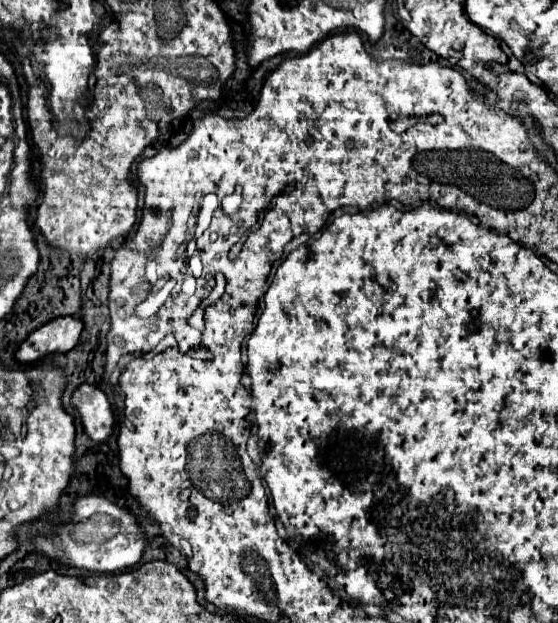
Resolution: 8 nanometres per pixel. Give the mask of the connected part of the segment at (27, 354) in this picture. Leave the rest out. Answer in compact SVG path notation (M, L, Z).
M60 316L34 330L26 342L18 348L16 358L20 362L34 362L42 356L56 352L70 352L82 332L82 320L74 316Z

